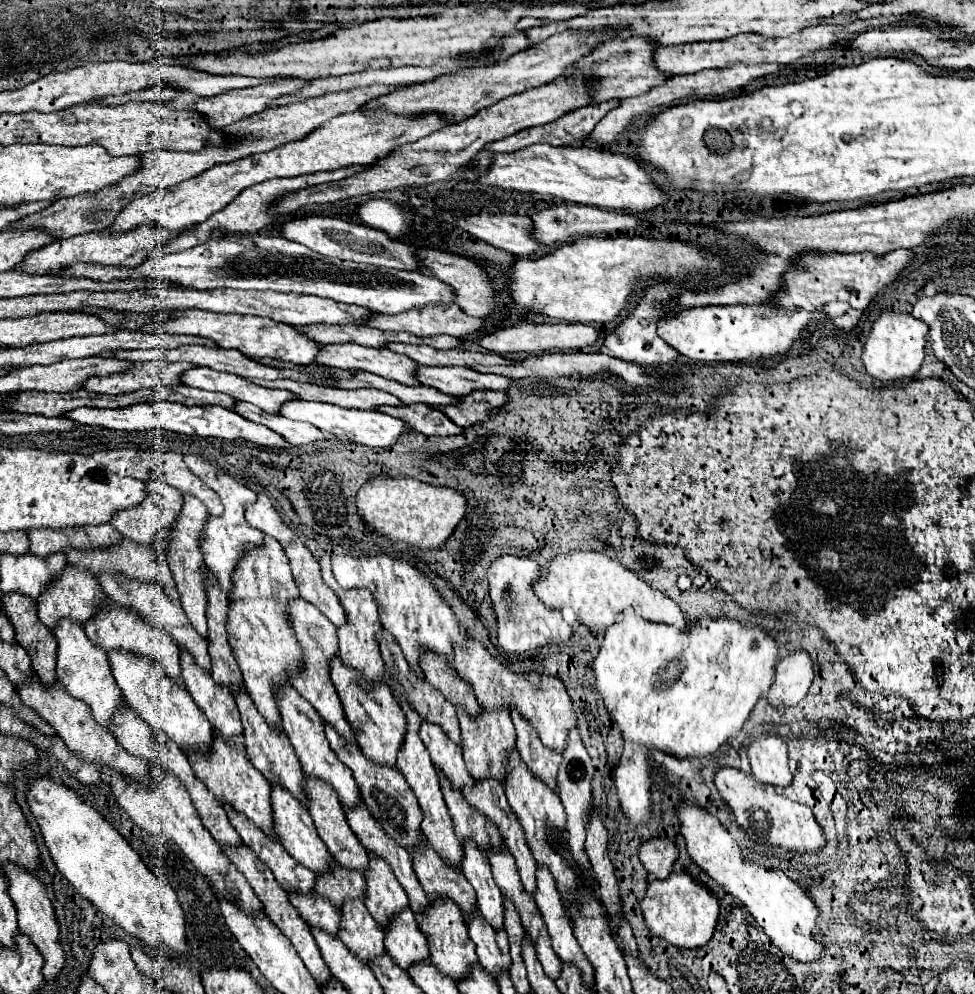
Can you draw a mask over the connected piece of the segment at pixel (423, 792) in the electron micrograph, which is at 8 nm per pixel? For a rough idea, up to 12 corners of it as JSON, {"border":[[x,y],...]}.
{"border":[[400,703],[406,737],[396,767],[424,813],[428,843],[460,869],[462,843],[420,741],[420,715]]}

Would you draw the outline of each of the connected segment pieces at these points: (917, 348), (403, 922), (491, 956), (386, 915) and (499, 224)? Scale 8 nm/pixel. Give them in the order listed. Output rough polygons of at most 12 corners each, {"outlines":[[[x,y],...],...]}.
{"outlines":[[[884,309],[860,355],[868,375],[914,377],[928,325]],[[410,907],[384,935],[388,955],[402,969],[430,957]],[[464,917],[480,965],[494,977],[510,967],[504,929]],[[368,857],[364,905],[384,927],[408,905],[392,867]],[[478,213],[456,225],[516,257],[546,249],[522,215]]]}

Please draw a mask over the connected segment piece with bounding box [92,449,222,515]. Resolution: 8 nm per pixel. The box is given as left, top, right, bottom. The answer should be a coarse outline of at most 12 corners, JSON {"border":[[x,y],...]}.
{"border":[[108,449],[92,457],[142,481],[164,479],[198,497],[210,515],[220,497],[174,451]]}

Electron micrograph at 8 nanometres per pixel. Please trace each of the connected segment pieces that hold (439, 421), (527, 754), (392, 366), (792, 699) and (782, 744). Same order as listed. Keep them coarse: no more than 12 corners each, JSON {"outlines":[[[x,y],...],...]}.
{"outlines":[[[418,405],[380,407],[424,435],[458,435],[442,411]],[[510,709],[522,761],[550,789],[562,755],[544,747],[536,729]],[[356,343],[322,345],[316,363],[418,385],[416,361]],[[806,651],[778,663],[768,693],[774,707],[806,697],[814,667]],[[758,735],[748,747],[752,775],[778,789],[790,785],[786,741]]]}

